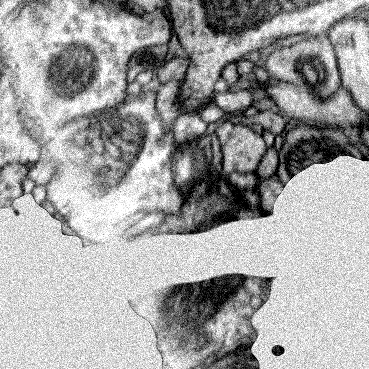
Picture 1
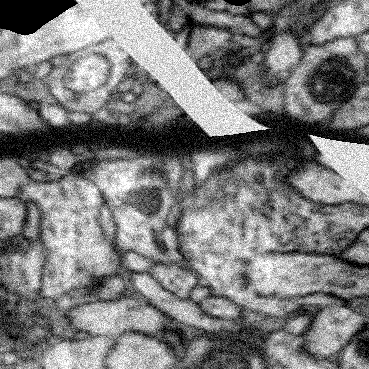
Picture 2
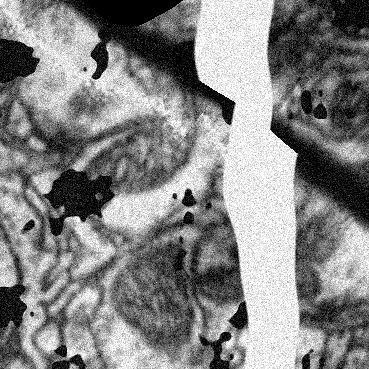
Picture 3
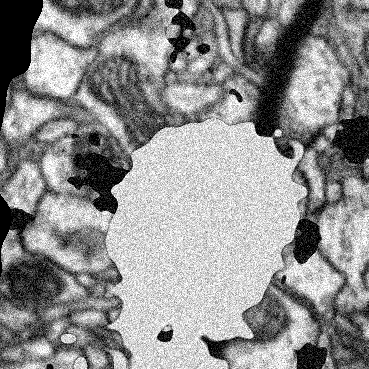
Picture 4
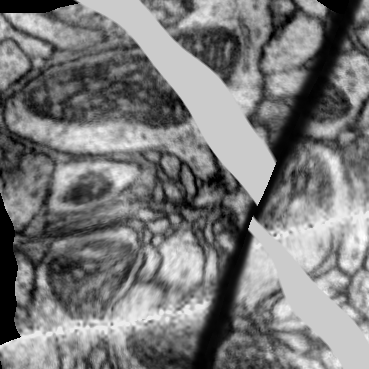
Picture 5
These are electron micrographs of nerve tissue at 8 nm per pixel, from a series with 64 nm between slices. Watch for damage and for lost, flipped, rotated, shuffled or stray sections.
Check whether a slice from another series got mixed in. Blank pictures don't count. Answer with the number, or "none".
2

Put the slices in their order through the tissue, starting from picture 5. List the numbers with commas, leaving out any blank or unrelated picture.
5, 1, 3, 4

